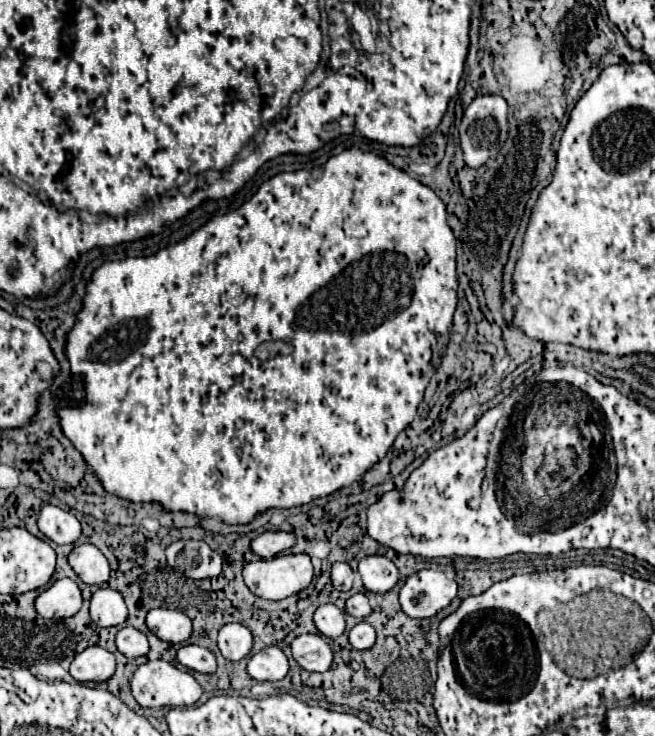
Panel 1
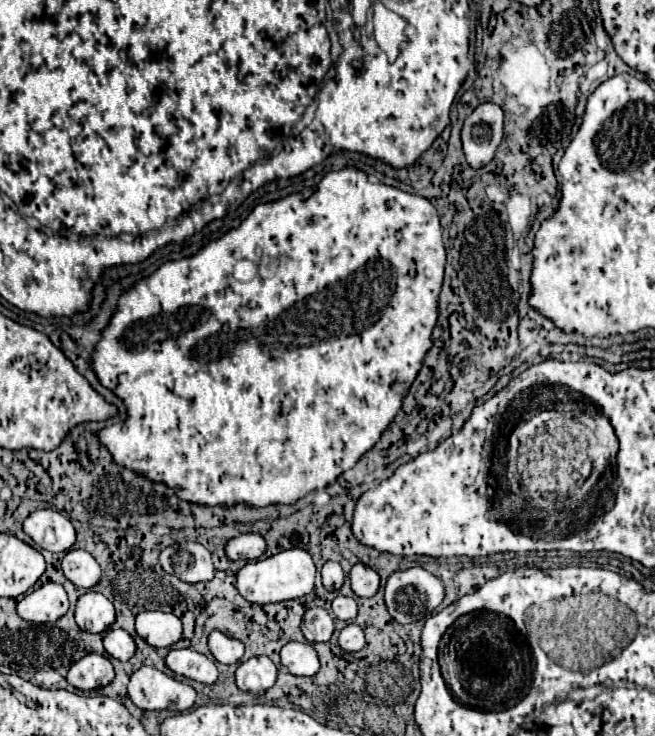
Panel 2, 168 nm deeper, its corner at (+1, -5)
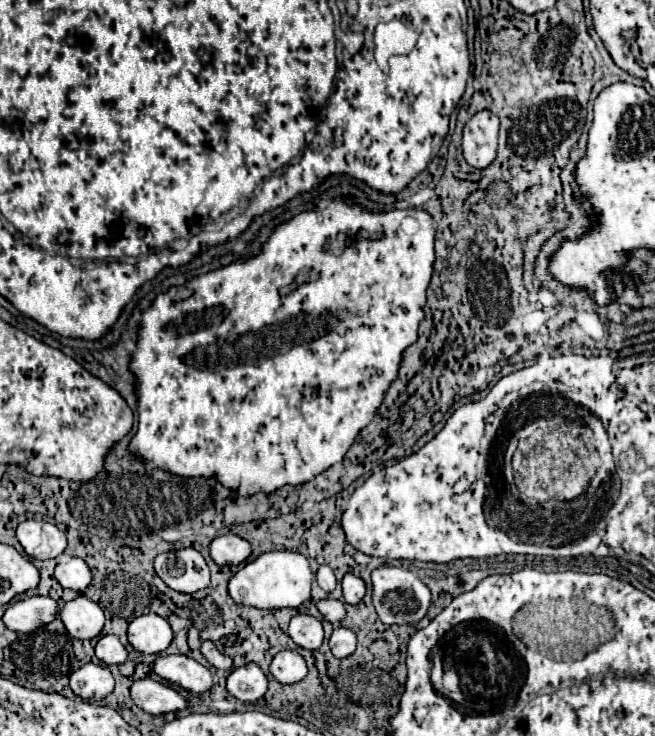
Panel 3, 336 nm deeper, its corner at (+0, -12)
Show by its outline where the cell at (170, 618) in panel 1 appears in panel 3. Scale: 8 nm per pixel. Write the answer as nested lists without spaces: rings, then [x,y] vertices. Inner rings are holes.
[[[145,614],[129,622],[129,644],[143,654],[161,654],[173,640],[173,630],[167,620],[157,614]]]

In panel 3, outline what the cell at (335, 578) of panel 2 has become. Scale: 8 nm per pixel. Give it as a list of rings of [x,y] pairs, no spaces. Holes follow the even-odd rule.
[[[321,566],[321,568],[317,570],[317,574],[315,574],[315,580],[317,580],[317,584],[319,584],[325,592],[333,592],[333,588],[335,588],[335,584],[337,584],[335,574],[333,574],[333,570],[331,570],[329,566]]]

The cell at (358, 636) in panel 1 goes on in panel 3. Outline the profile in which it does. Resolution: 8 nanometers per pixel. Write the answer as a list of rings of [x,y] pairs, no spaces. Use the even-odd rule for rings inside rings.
[[[335,628],[331,638],[329,638],[329,648],[333,652],[335,658],[343,658],[343,656],[349,656],[355,652],[355,644],[357,644],[357,638],[355,638],[355,632],[351,632],[349,628]]]

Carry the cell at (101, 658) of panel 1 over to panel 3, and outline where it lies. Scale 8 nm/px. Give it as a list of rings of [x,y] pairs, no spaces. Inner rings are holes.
[[[85,664],[71,674],[71,690],[87,702],[99,702],[113,692],[113,674],[105,666]]]

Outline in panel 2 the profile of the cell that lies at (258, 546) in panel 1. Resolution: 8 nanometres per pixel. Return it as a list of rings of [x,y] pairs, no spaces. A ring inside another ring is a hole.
[[[246,533],[246,535],[238,535],[234,539],[230,539],[226,543],[226,555],[236,561],[236,559],[244,559],[244,561],[256,561],[266,553],[266,541],[262,535],[258,533]]]

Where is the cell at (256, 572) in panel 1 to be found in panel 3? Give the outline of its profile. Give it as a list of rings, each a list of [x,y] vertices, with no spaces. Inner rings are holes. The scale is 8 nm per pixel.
[[[275,550],[275,552],[265,552],[259,558],[241,566],[239,572],[229,580],[229,596],[237,604],[261,610],[297,608],[311,598],[311,584],[313,584],[313,572],[303,554],[293,550]]]

